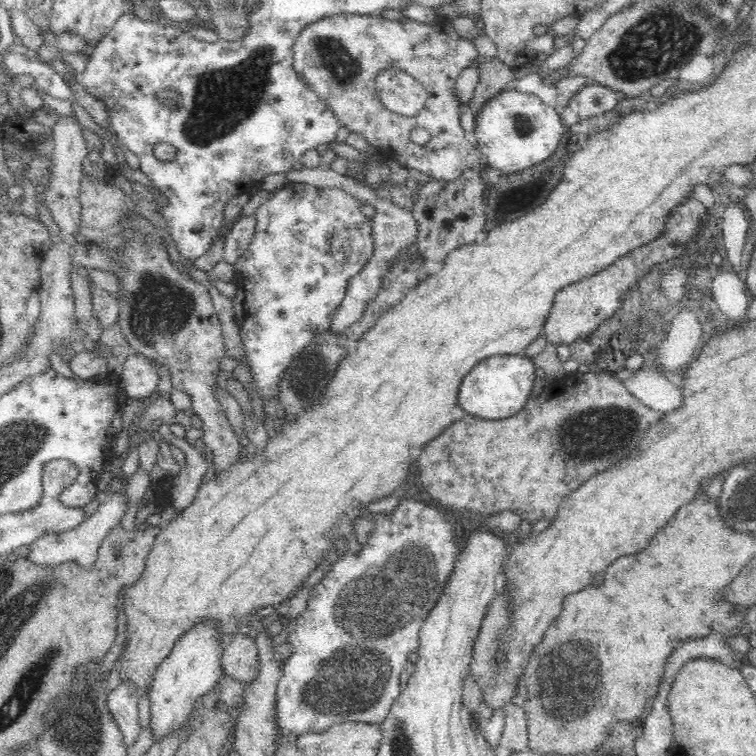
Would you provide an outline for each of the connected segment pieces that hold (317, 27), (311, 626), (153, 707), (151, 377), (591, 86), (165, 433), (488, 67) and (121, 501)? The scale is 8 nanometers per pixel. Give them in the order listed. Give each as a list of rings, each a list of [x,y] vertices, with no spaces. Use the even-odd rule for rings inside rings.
[[[336,14],[334,16],[328,16],[322,20],[310,23],[309,26],[306,26],[298,38],[296,38],[296,42],[294,42],[294,46],[292,46],[292,53],[294,53],[294,71],[298,73],[301,81],[305,82],[310,89],[312,89],[312,91],[318,95],[318,98],[322,99],[322,101],[326,103],[326,107],[332,110],[338,119],[339,126],[346,128],[348,132],[358,132],[358,134],[362,134],[362,136],[364,136],[364,138],[368,141],[368,144],[370,146],[375,146],[380,153],[387,154],[389,158],[392,158],[400,163],[402,167],[420,171],[425,175],[428,175],[428,177],[431,179],[444,180],[446,182],[456,181],[458,178],[460,178],[460,176],[462,176],[464,170],[472,168],[471,162],[466,158],[468,158],[468,154],[474,150],[474,147],[472,147],[472,143],[470,143],[468,138],[466,138],[466,131],[464,130],[464,127],[462,127],[459,110],[462,105],[458,100],[456,100],[454,88],[460,74],[462,74],[462,72],[464,72],[468,66],[472,66],[477,56],[480,56],[478,55],[478,51],[476,51],[474,39],[467,40],[466,38],[460,37],[455,30],[452,30],[452,28],[448,26],[448,24],[444,24],[444,26],[440,28],[437,22],[433,25],[427,25],[425,22],[422,24],[416,20],[410,20],[407,17],[403,18],[402,20],[390,20],[382,17],[380,14],[368,16],[359,14]],[[386,68],[394,68],[396,70],[404,71],[414,77],[419,83],[424,85],[425,90],[428,92],[429,98],[428,102],[426,102],[426,107],[424,110],[422,110],[422,112],[415,114],[414,116],[407,117],[392,112],[381,104],[381,99],[378,97],[375,80],[380,73],[386,70]],[[416,128],[426,129],[431,134],[431,140],[427,142],[426,147],[412,142],[411,132]]]
[[[406,497],[400,500],[399,505],[390,515],[390,518],[380,515],[368,513],[366,521],[363,522],[367,535],[368,543],[362,548],[348,548],[346,554],[339,556],[337,561],[332,563],[332,570],[326,574],[325,578],[318,584],[314,585],[309,591],[309,601],[307,607],[296,618],[291,617],[289,620],[288,641],[293,648],[294,654],[290,658],[281,663],[282,676],[278,681],[276,714],[277,714],[277,736],[279,736],[279,744],[288,742],[290,734],[306,734],[308,732],[324,732],[334,724],[342,724],[342,722],[363,722],[364,724],[382,724],[394,701],[400,696],[400,674],[406,667],[408,655],[417,652],[419,643],[419,632],[425,618],[434,608],[436,601],[439,599],[446,584],[454,572],[454,563],[460,556],[462,543],[456,544],[455,530],[449,522],[449,515],[437,510],[437,508],[428,506],[425,502],[416,501]]]
[[[214,620],[200,622],[192,632],[180,636],[172,653],[158,665],[149,689],[149,727],[155,742],[160,742],[168,734],[172,736],[188,720],[198,698],[208,694],[218,684],[223,677],[222,654],[222,638]]]
[[[130,351],[125,358],[121,373],[120,386],[126,397],[142,399],[148,397],[157,387],[159,377],[153,372],[153,360],[143,354]]]
[[[590,81],[573,95],[569,107],[580,119],[588,120],[614,110],[621,98],[622,96],[610,87]]]
[[[162,422],[158,426],[161,437],[170,445],[174,445],[186,453],[185,466],[171,478],[172,480],[172,506],[179,512],[191,506],[192,495],[197,492],[201,480],[206,475],[210,459],[200,456],[196,448],[192,448],[186,437],[178,438],[170,430],[170,425]]]
[[[497,57],[492,60],[484,60],[478,66],[480,70],[480,82],[476,86],[476,91],[468,106],[476,114],[484,108],[486,102],[496,98],[510,87],[513,80],[514,68],[508,67]]]
[[[121,491],[109,493],[105,492],[101,495],[101,506],[99,510],[90,517],[84,527],[78,531],[66,532],[66,534],[46,534],[43,535],[38,541],[35,541],[30,546],[30,558],[42,566],[46,564],[62,564],[62,562],[78,562],[80,566],[90,566],[98,552],[100,552],[100,546],[104,542],[104,538],[108,538],[110,529],[116,528],[120,525],[121,519],[125,516],[128,508],[128,497],[126,493]]]

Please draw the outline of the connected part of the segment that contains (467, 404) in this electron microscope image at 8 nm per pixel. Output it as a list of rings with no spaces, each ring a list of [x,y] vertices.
[[[522,354],[494,355],[480,361],[464,378],[457,405],[468,415],[490,420],[515,415],[528,402],[537,375],[529,357]]]

